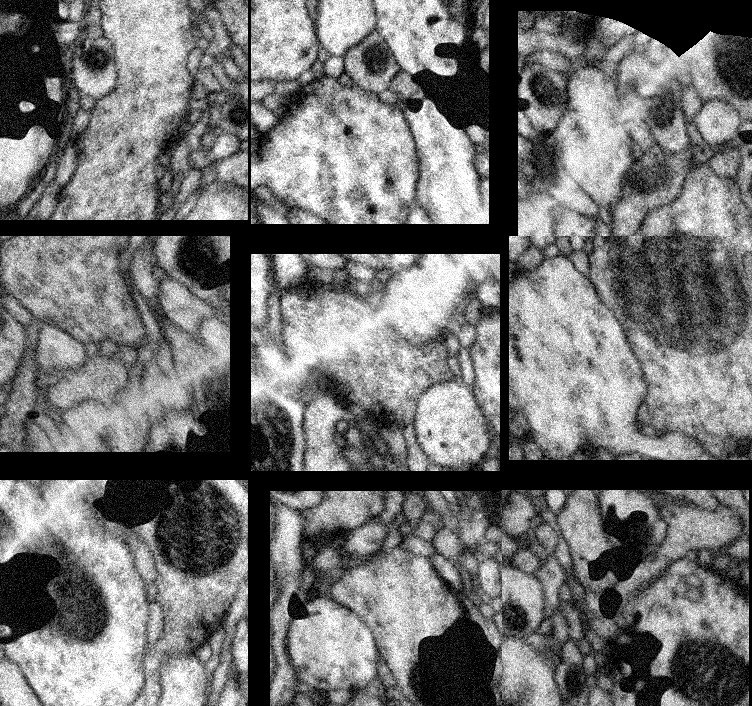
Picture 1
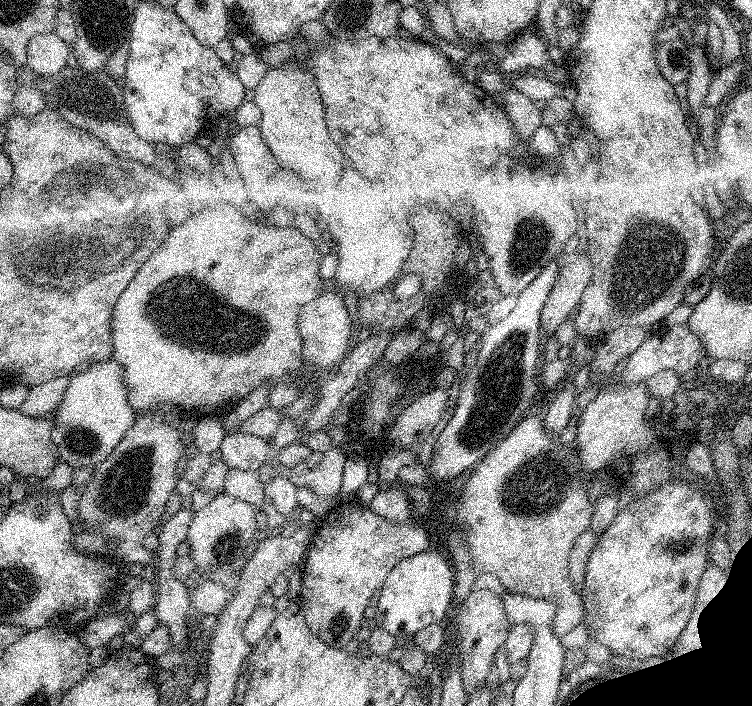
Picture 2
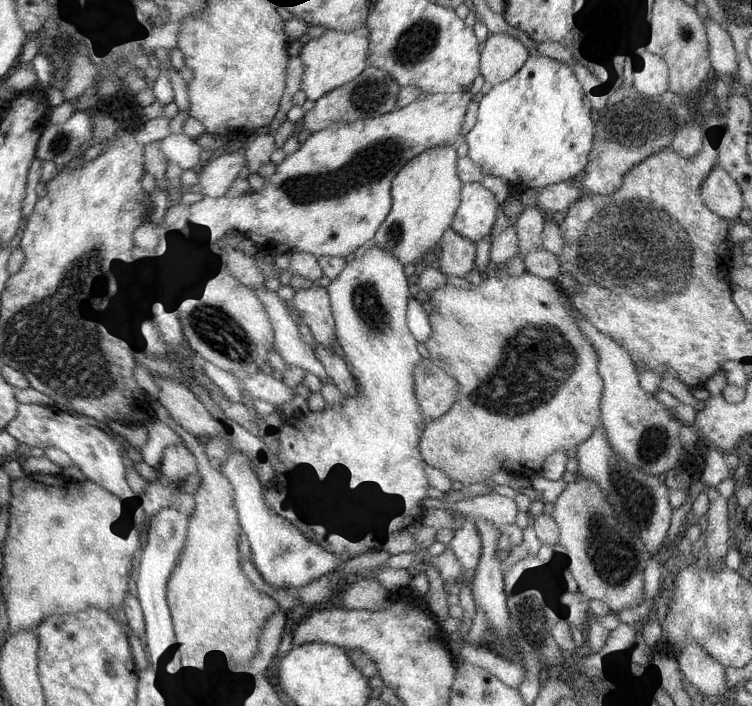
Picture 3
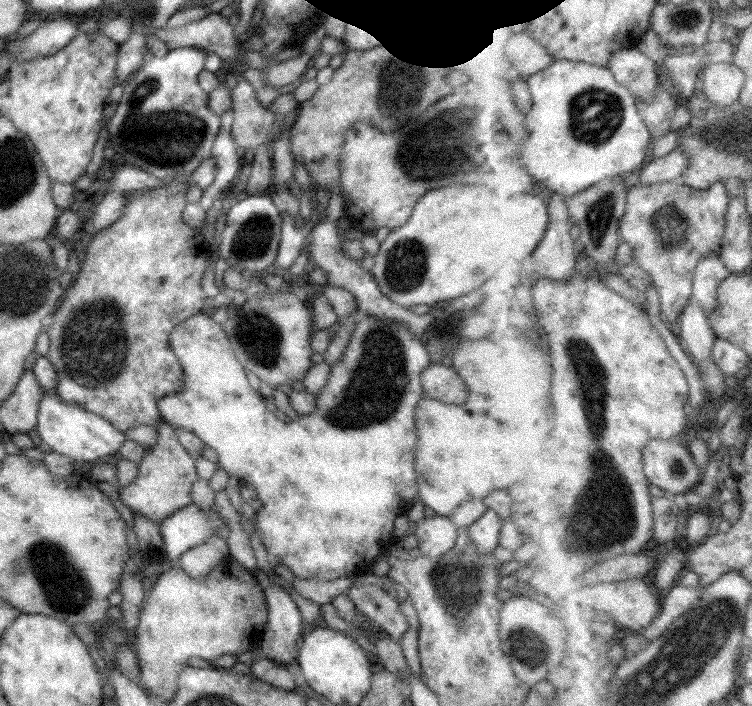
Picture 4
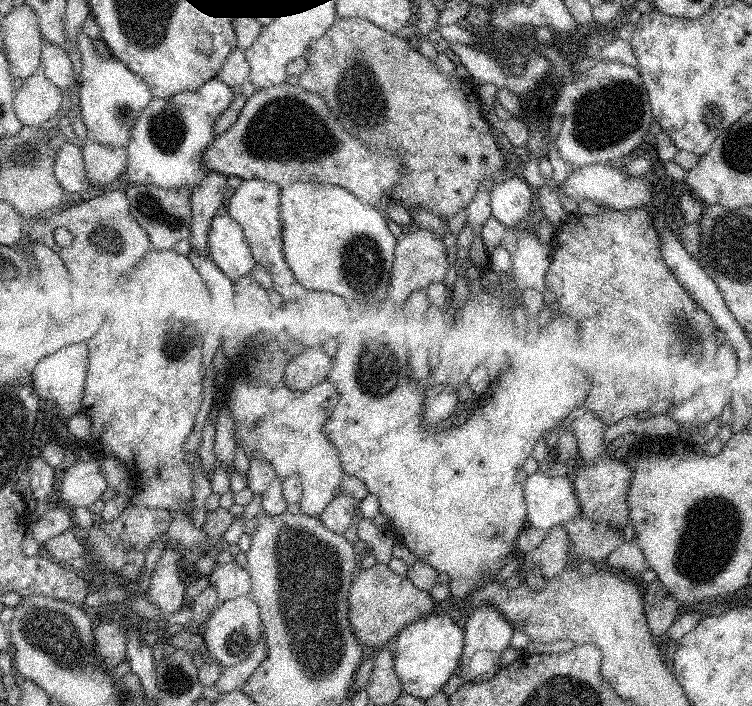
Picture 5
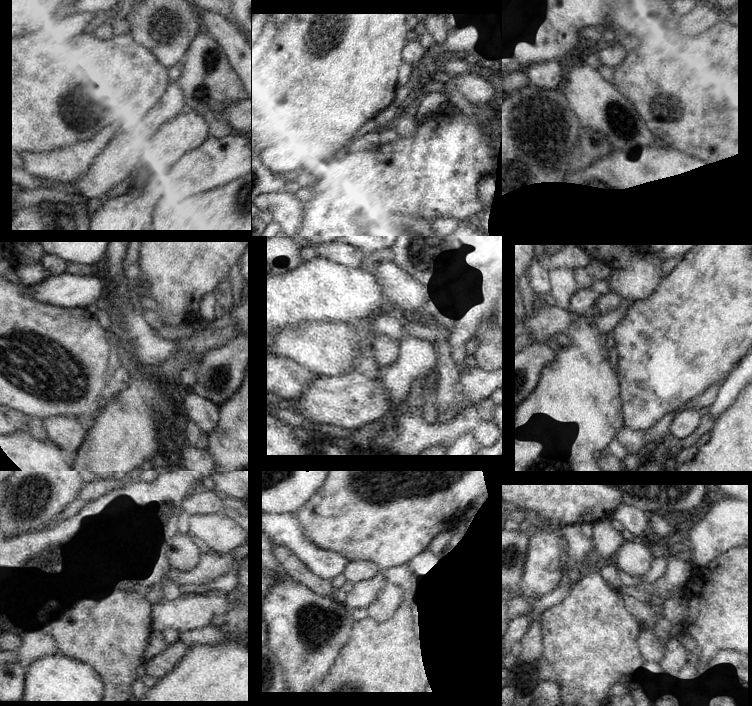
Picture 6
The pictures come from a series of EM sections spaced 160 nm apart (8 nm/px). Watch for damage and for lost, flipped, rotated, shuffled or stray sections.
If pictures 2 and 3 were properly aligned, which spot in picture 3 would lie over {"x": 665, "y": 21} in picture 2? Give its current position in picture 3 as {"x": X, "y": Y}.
{"x": 57, "y": 98}

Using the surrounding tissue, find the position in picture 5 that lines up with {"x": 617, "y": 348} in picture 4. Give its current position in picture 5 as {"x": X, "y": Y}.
{"x": 139, "y": 360}

